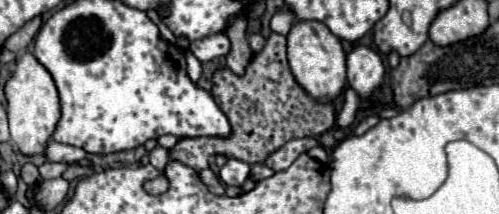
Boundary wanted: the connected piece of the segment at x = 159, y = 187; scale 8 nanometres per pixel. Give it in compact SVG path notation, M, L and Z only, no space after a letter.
M161 173L157 179L153 179L153 181L147 181L147 183L145 183L145 189L147 189L149 193L153 193L153 195L165 193L165 191L167 191L167 177Z

